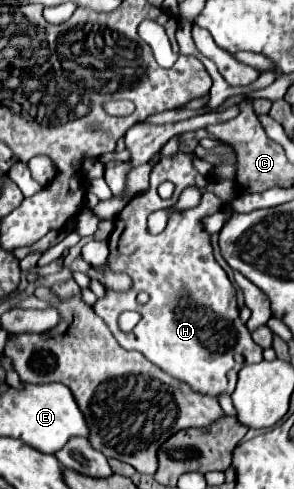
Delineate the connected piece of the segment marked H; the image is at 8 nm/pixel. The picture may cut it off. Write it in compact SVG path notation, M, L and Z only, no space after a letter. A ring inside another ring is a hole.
M177 151L171 157L161 157L151 171L149 189L143 195L135 195L119 213L109 237L109 261L101 267L129 273L133 277L133 289L129 289L129 293L107 291L93 309L107 323L123 349L143 353L151 363L187 383L195 393L221 397L223 393L233 393L238 373L245 363L257 363L263 359L263 349L251 339L251 333L239 319L235 287L213 259L209 233L203 227L203 217L221 211L223 201L215 193L205 191L199 207L173 213L163 233L151 235L147 229L149 213L175 205L187 185L209 185L209 179L195 169L193 153ZM163 181L175 183L175 193L169 201L163 201L157 195L157 187ZM141 291L147 291L151 297L147 305L135 301ZM123 311L141 313L141 321L129 333L123 333L117 325Z

